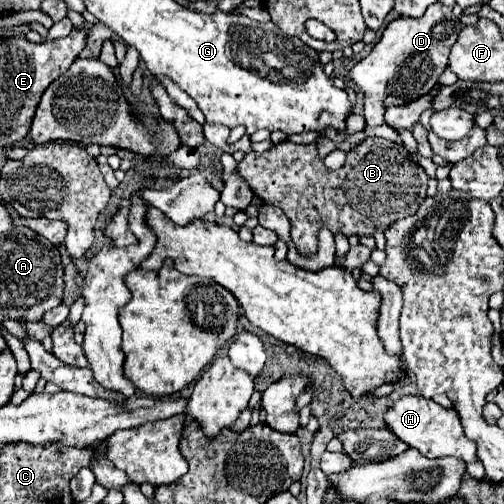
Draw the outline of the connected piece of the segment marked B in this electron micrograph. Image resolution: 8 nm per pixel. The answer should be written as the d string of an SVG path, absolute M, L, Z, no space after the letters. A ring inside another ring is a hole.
M368 137L356 149L352 149L348 153L344 167L338 171L330 171L324 167L314 143L296 145L284 141L274 145L266 153L246 153L244 161L240 161L238 173L250 183L250 189L254 191L254 195L262 199L262 203L276 203L280 209L286 211L292 223L292 241L304 255L316 253L316 233L320 231L320 227L328 227L332 233L344 233L346 237L374 235L376 229L386 231L388 225L392 225L392 221L416 213L416 205L420 205L420 201L426 197L428 183L428 175L420 165L410 161L410 157L404 151L400 151L400 147L390 147L390 141L380 137Z

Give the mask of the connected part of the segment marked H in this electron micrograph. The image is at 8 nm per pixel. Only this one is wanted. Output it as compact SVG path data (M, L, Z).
M400 397L386 413L384 413L386 427L408 447L418 449L424 457L436 459L436 457L458 457L466 463L472 463L478 459L476 455L476 443L464 437L464 429L460 425L460 419L456 417L454 409L444 409L432 399L426 397Z

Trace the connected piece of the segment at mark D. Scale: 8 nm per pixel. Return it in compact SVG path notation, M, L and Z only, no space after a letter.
M442 3L430 5L420 19L398 17L392 23L388 23L380 41L374 45L374 49L368 53L368 57L364 57L350 71L352 81L364 91L364 117L366 117L368 125L384 125L384 111L390 105L404 105L412 99L418 99L420 95L428 93L430 89L434 89L438 85L438 77L448 65L450 47L456 43L460 29L462 29L462 23L454 17L452 7L442 5Z

